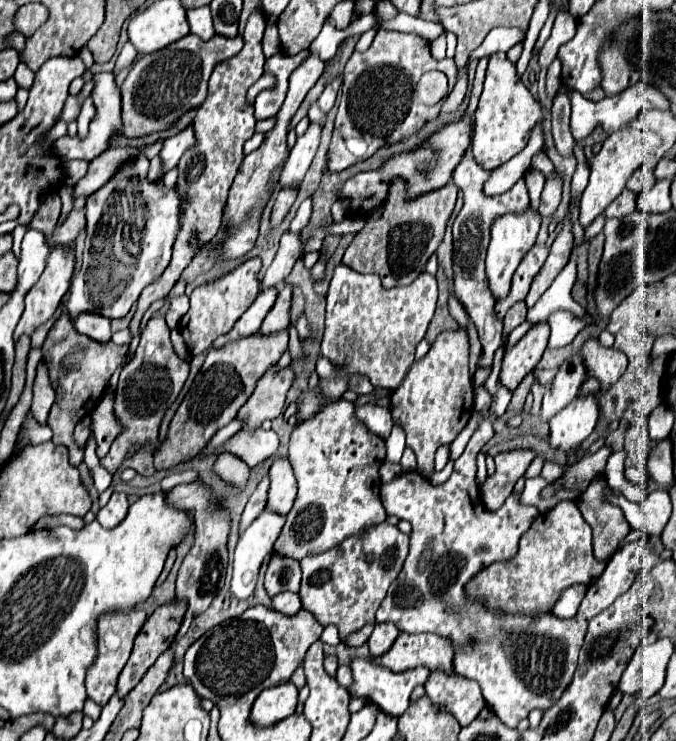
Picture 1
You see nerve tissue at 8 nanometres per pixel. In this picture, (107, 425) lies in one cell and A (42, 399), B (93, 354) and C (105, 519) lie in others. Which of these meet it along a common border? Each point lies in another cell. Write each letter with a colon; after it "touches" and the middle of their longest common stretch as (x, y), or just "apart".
A: apart
B: touches (98, 403)
C: apart

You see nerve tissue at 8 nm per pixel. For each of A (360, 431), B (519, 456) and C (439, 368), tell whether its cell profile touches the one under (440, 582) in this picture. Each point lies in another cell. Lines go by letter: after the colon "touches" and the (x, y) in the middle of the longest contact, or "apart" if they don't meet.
A: touches (381, 500)
B: touches (484, 505)
C: touches (421, 473)

